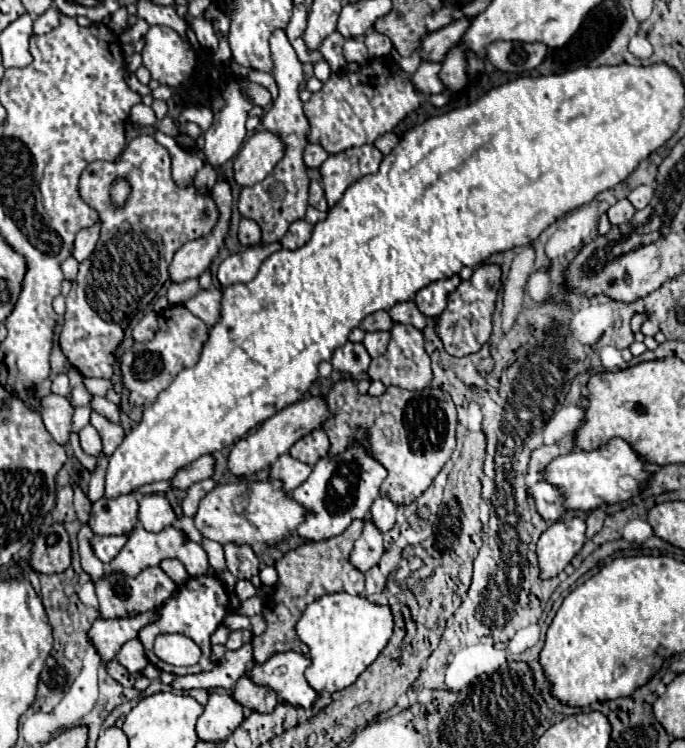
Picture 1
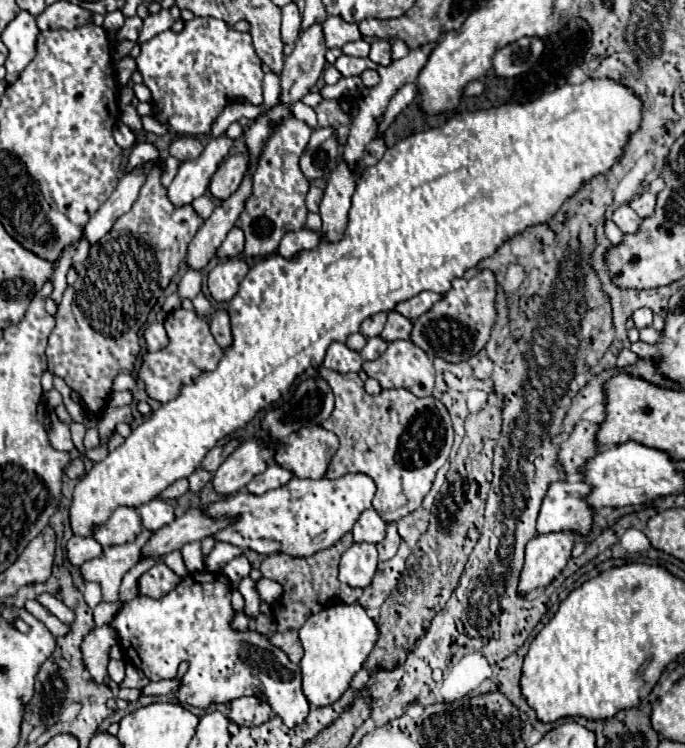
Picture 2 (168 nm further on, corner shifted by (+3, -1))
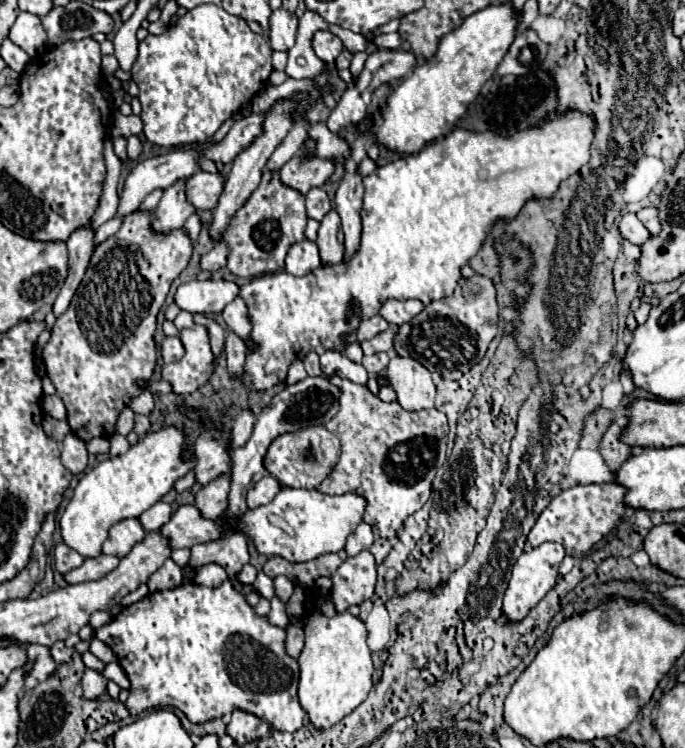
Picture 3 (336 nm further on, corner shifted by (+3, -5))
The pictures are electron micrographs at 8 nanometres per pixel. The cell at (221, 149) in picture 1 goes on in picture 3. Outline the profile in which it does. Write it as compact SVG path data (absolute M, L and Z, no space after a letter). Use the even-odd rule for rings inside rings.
M180 180L172 188L164 190L164 196L154 210L150 228L156 234L170 234L174 230L180 230L184 226L186 218L192 216L194 212L196 212L196 208L192 204L186 204L184 180Z

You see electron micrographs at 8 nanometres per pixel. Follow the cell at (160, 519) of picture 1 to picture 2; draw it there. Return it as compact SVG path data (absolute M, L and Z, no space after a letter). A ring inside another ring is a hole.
M154 498L146 504L142 504L138 508L138 514L142 518L142 526L152 532L156 532L158 528L162 528L174 520L174 508L168 502L164 502L162 498Z

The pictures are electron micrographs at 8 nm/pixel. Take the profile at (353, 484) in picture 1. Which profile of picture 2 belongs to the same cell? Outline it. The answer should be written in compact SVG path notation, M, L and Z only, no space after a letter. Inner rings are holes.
M344 474L336 480L294 478L282 488L270 490L262 496L238 492L222 502L210 504L206 512L210 512L210 516L240 516L238 524L230 524L230 528L218 532L214 540L250 548L258 554L284 552L290 556L312 556L334 546L346 532L352 530L358 516L372 506L374 492L376 484L366 474Z

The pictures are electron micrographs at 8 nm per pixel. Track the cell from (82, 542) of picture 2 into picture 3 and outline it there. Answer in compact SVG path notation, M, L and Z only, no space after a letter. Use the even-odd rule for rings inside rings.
M58 544L54 550L54 568L60 574L66 574L74 568L78 568L84 562L82 556L78 556L78 552L74 552L72 548L66 548L66 544Z

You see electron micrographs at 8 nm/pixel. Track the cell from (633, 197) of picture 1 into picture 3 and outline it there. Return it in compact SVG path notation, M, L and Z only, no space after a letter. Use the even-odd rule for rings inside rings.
M644 208L636 216L640 218L640 222L648 228L648 232L652 236L656 236L660 232L660 218L658 218L658 210L656 208Z

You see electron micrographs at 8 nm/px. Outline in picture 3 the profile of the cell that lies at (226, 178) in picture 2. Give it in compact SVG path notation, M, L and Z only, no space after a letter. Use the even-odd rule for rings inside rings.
M198 172L186 180L186 200L198 210L212 210L222 194L222 184L220 174Z

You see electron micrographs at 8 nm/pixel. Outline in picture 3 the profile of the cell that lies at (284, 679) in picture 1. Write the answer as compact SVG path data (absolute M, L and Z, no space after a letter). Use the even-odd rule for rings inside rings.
M226 580L222 586L218 588L202 588L200 584L182 584L178 588L172 588L172 590L164 590L164 592L154 592L154 594L148 594L146 598L142 598L140 602L134 602L126 608L120 610L120 614L106 626L102 626L100 630L96 630L96 636L108 644L112 648L112 652L116 654L118 658L118 664L122 666L122 670L126 672L128 680L130 680L130 696L128 700L124 702L124 706L128 708L128 712L132 716L138 716L140 712L148 710L148 708L164 708L164 706L170 706L170 708L176 708L180 712L186 714L186 718L190 722L208 722L208 720L214 720L214 718L222 718L224 714L232 714L234 710L244 710L244 712L250 712L262 720L266 720L274 730L280 730L280 732L296 732L298 728L304 726L306 722L306 712L304 708L300 706L298 702L298 694L296 694L296 688L298 688L298 662L286 654L286 648L284 648L284 640L286 640L286 628L280 628L280 626L274 626L268 622L268 616L258 616L254 612L254 608L248 604L246 596L240 594L230 580Z

